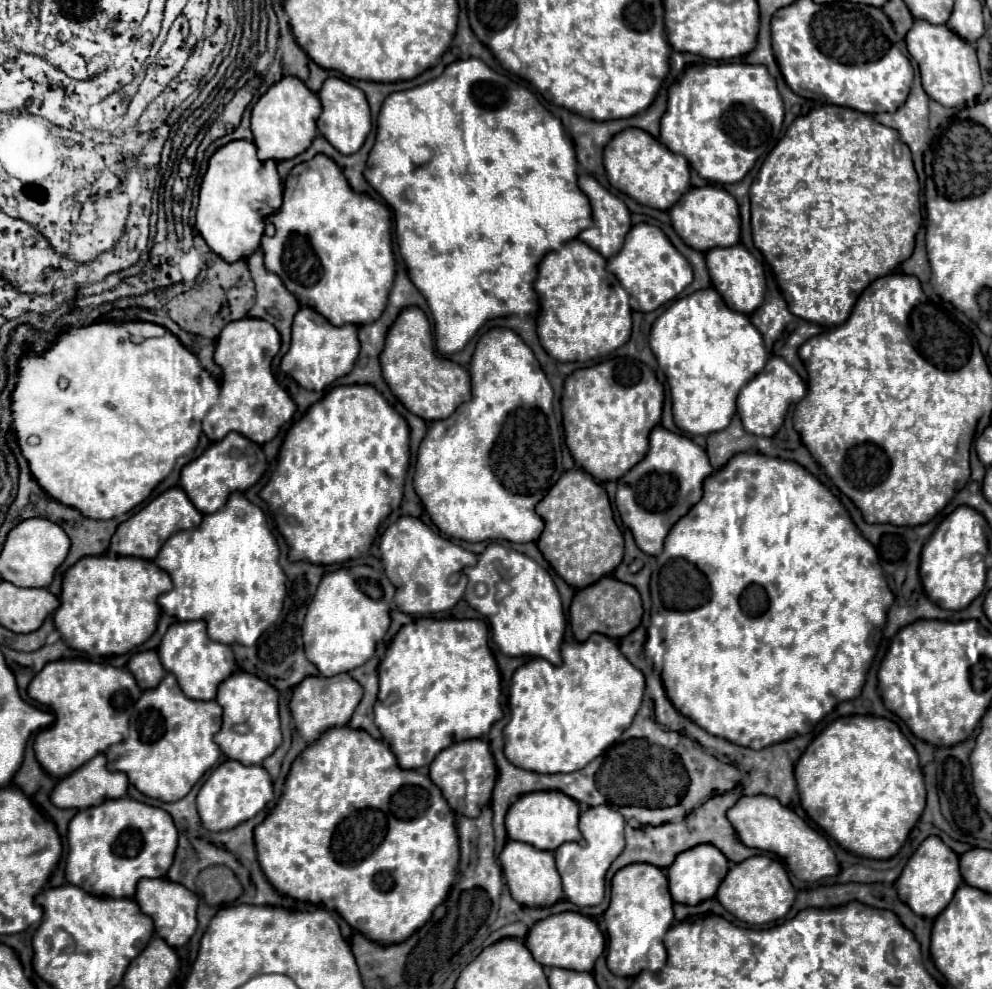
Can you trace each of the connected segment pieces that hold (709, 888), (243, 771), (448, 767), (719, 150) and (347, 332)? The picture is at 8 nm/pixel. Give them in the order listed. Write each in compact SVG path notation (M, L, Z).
M702 843L696 845L692 849L682 851L674 863L666 869L668 873L668 881L670 881L670 895L676 903L686 903L686 905L698 905L704 899L710 899L716 895L718 885L722 883L722 879L728 873L728 859L724 857L724 853L720 849L716 849L710 843Z
M228 759L222 765L218 765L204 781L202 789L198 791L196 805L198 805L202 825L206 829L226 831L246 819L252 819L272 799L274 799L272 779L262 765L242 765L240 761Z
M466 739L466 741L454 741L450 747L446 747L430 765L430 779L442 795L446 797L448 805L462 815L478 817L482 805L490 803L492 789L496 783L496 763L490 753L488 741L484 739Z
M700 63L684 69L682 77L668 87L666 113L660 119L660 141L674 153L682 153L702 179L712 183L738 183L754 163L780 139L784 103L764 65L748 63Z
M302 307L294 315L291 345L288 353L282 357L282 371L286 371L290 377L294 377L304 389L322 391L338 377L350 373L350 369L358 357L358 351L360 351L356 331L358 331L356 325L334 327L314 309Z

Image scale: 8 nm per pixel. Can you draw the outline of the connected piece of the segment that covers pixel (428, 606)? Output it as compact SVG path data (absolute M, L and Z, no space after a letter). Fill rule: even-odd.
M402 516L394 525L390 525L381 536L379 549L384 571L398 589L422 587L398 591L394 597L400 611L410 615L432 615L454 607L458 599L463 597L467 578L461 574L457 583L449 583L450 577L478 561L474 553L462 549L448 537L432 531L426 523L412 516Z

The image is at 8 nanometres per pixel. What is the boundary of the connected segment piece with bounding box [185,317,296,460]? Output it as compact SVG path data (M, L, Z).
M244 317L238 321L230 321L222 329L214 353L214 361L222 367L222 391L216 405L212 405L212 409L206 413L204 421L202 420L202 433L196 449L185 457L192 460L198 458L212 443L216 443L211 441L220 441L230 431L238 431L254 443L262 445L274 439L280 427L292 419L296 405L290 399L290 395L276 383L270 369L272 359L278 351L280 333L272 323L264 319Z

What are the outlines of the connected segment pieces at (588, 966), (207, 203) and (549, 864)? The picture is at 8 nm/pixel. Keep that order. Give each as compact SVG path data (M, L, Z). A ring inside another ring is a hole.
M564 911L538 921L526 935L526 947L540 965L592 971L594 961L604 951L604 933L592 917L574 911Z
M246 139L230 141L214 151L214 155L208 161L208 169L202 177L200 185L200 201L196 209L196 229L208 243L208 247L224 257L226 261L236 261L242 257L248 257L258 245L260 237L264 233L264 217L276 211L282 205L282 179L276 171L276 161L260 161L256 157L256 145Z
M508 839L506 847L500 853L500 865L502 865L502 873L506 877L510 893L520 905L550 907L550 905L554 905L556 901L560 901L564 897L562 881L558 877L552 851L540 851L530 843Z

